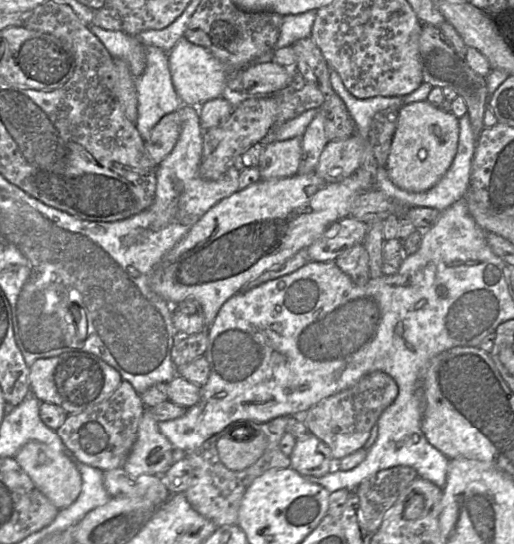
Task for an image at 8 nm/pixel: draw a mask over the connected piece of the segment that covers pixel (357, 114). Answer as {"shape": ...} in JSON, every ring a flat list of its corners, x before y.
{"shape":[[330,69,330,82,335,93,342,99,355,124,356,134,369,143,369,130,373,116,384,109,400,110,404,106,403,96,375,96,366,99,354,97,344,86,339,74]]}

